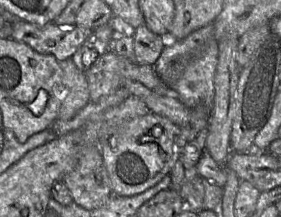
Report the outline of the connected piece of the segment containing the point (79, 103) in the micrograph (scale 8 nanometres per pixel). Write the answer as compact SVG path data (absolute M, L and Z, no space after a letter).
M71 58L59 63L63 70L65 98L61 103L58 119L70 120L90 102L89 88L85 72L79 70Z

